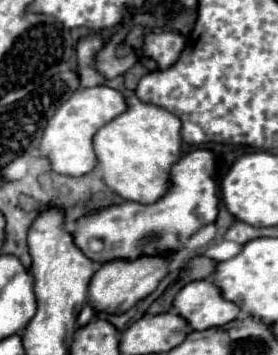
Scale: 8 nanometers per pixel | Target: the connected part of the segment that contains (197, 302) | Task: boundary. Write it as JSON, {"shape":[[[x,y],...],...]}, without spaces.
{"shape":[[[199,279],[185,285],[175,297],[175,309],[195,331],[223,327],[239,315],[239,305],[227,301],[213,279]]]}

